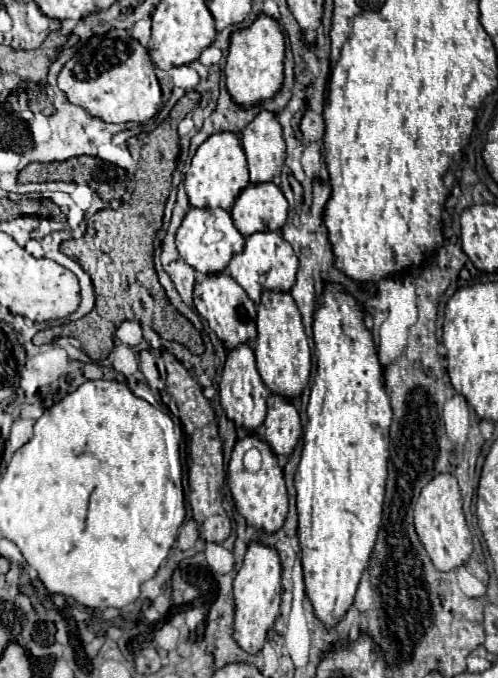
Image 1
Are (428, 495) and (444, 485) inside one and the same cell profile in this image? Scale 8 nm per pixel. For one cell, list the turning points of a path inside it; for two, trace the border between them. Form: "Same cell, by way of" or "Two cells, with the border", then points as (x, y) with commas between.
Same cell, by way of (436, 488)

